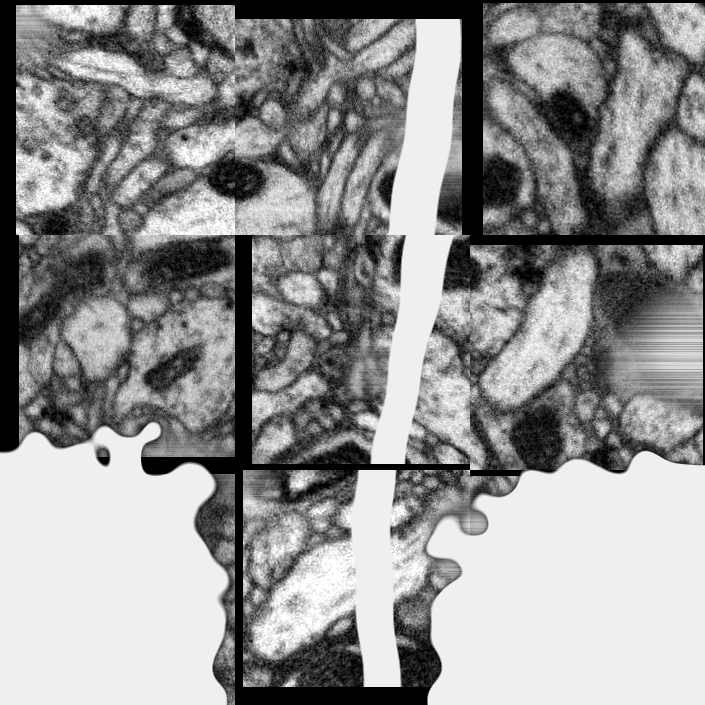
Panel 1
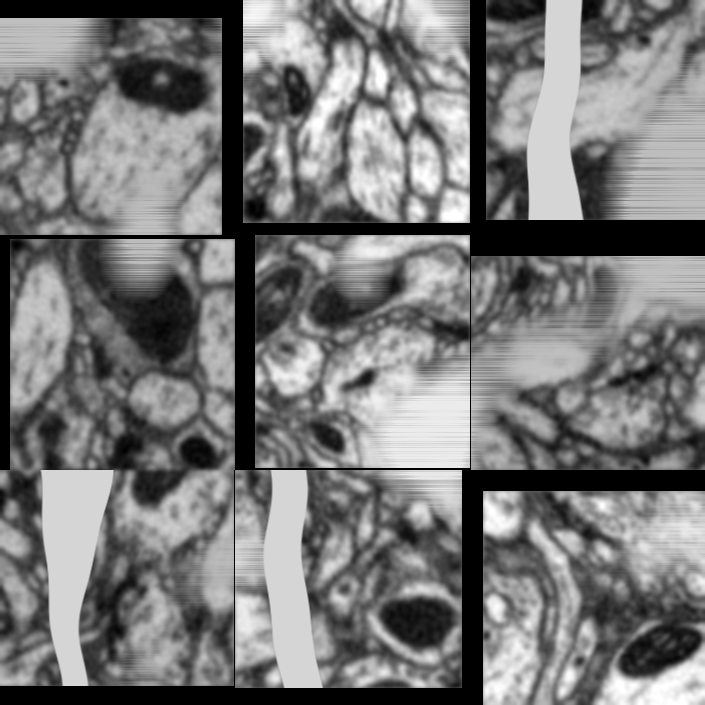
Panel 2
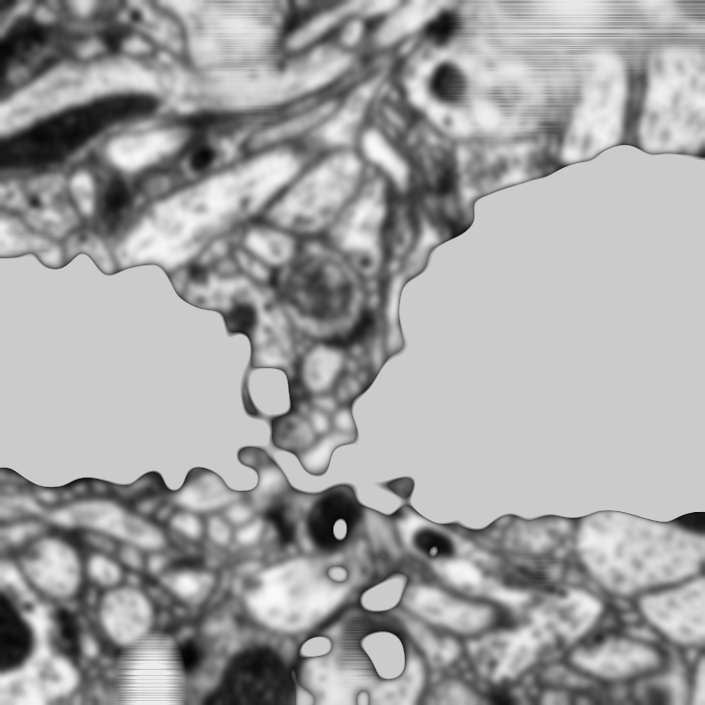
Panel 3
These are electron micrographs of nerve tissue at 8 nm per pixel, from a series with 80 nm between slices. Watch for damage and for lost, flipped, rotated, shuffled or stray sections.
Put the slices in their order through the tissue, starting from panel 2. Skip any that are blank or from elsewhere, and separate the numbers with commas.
2, 1, 3

